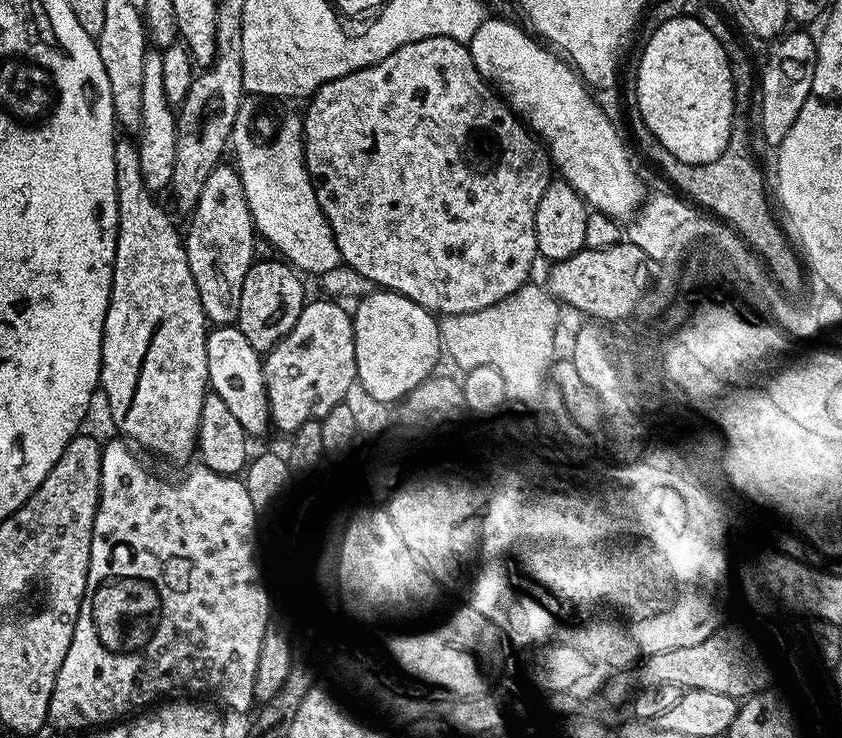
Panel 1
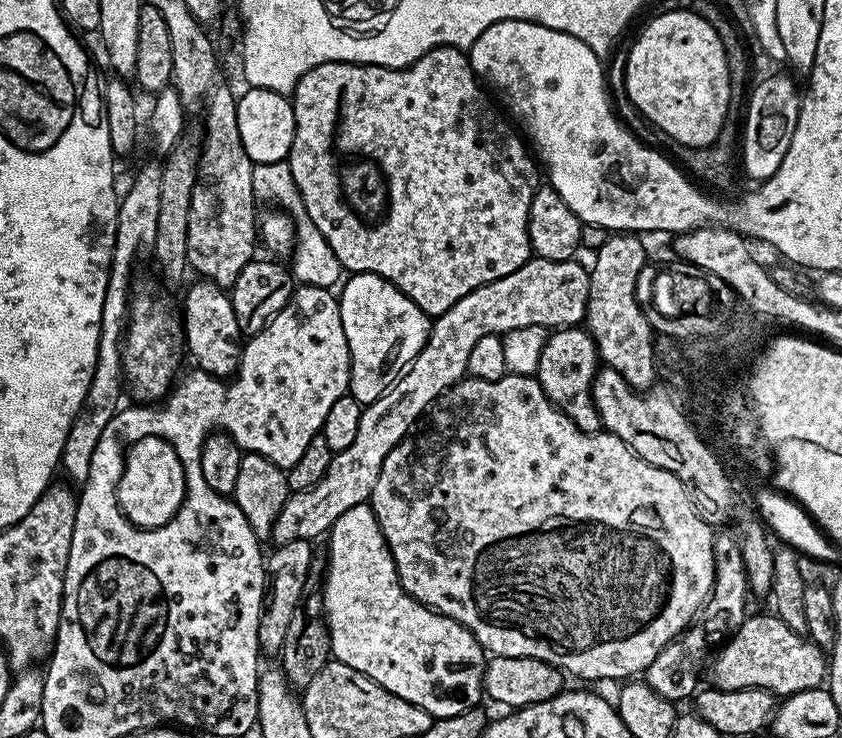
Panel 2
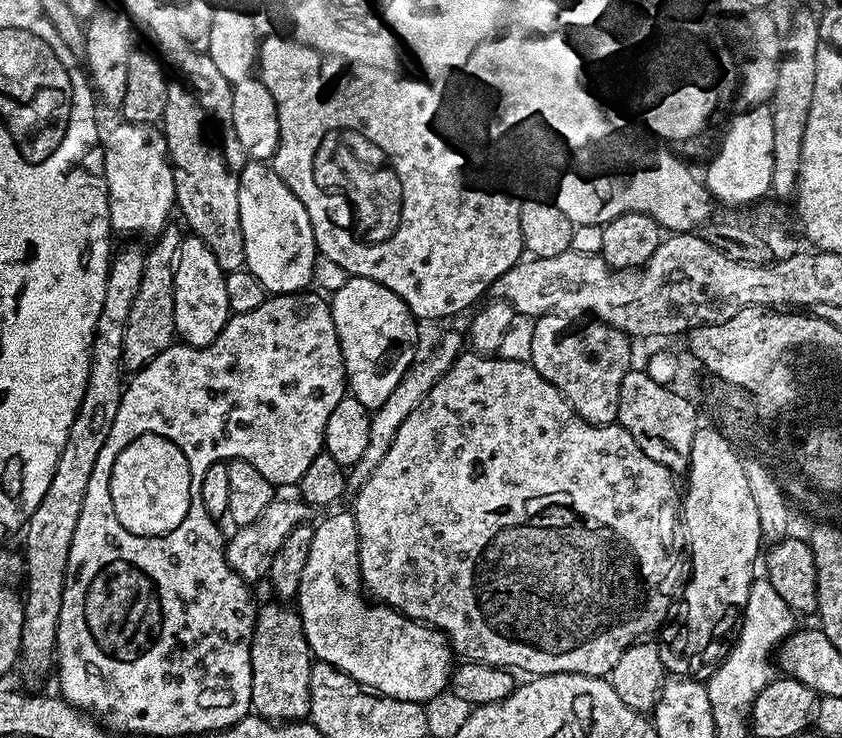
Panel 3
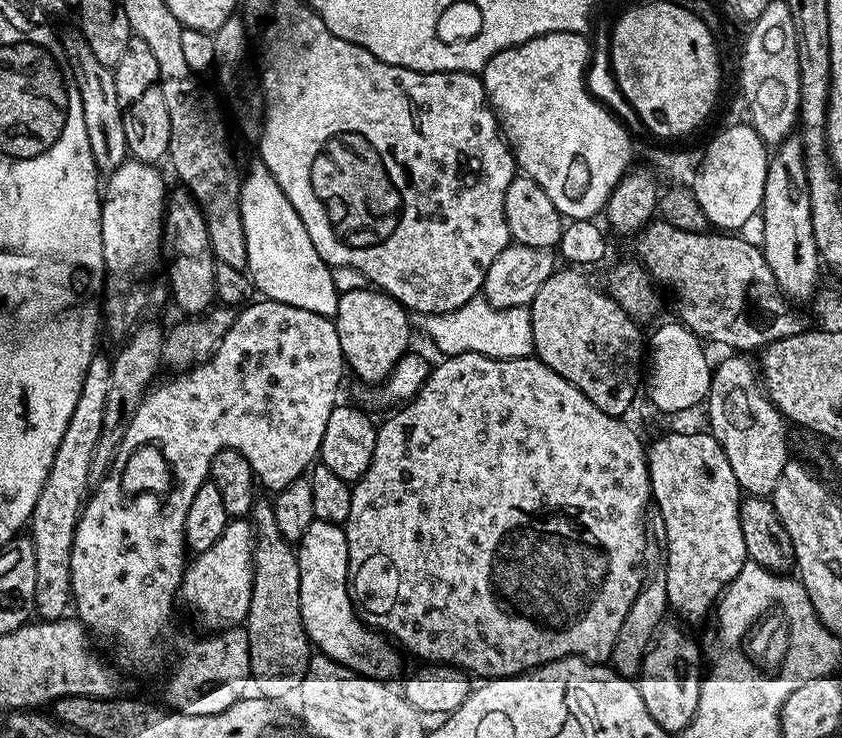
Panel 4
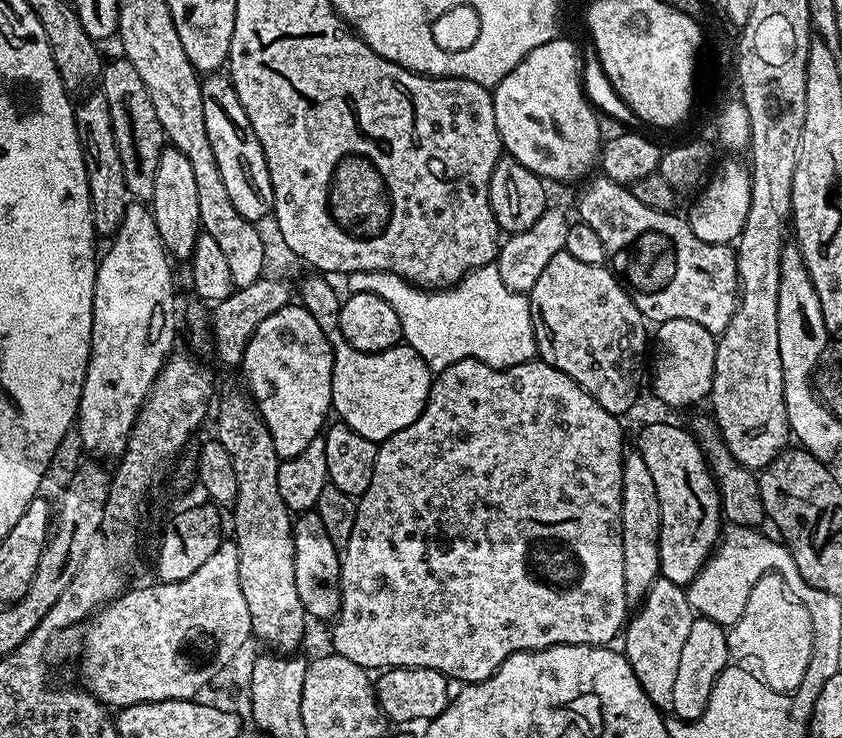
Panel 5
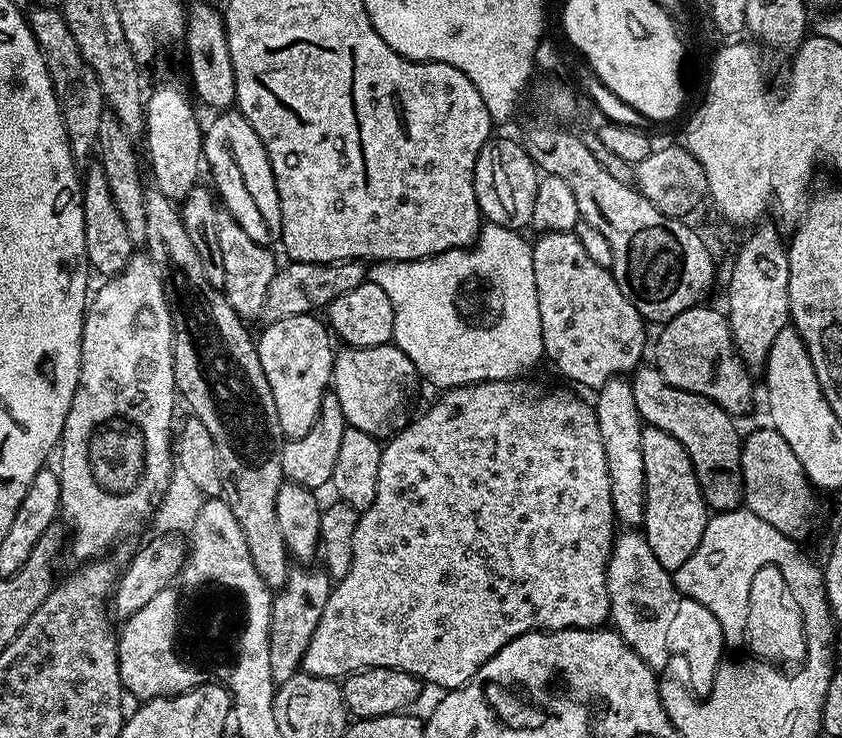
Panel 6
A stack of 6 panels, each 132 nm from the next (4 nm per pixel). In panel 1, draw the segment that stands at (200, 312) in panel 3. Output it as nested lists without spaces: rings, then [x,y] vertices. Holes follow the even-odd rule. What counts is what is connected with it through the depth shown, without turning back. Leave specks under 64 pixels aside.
[[[216,326],[206,338],[206,370],[208,387],[226,402],[226,407],[234,413],[234,418],[242,425],[249,437],[256,438],[270,428],[268,395],[264,385],[264,362],[261,353],[246,342],[239,326]]]

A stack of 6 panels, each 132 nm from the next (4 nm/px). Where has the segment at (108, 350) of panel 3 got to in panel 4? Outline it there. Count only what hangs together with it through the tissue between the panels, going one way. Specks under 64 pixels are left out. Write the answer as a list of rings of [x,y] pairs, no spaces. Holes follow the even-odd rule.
[[[93,355],[90,366],[86,370],[86,378],[82,378],[82,394],[78,394],[74,414],[70,414],[66,434],[62,434],[58,454],[54,454],[50,474],[46,474],[42,494],[38,494],[38,502],[32,511],[30,539],[34,546],[34,566],[36,567],[35,615],[44,622],[65,619],[73,603],[70,558],[80,514],[90,494],[90,481],[92,480],[90,462],[98,446],[98,437],[102,435],[102,417],[106,410],[106,393],[110,387],[110,370],[112,369],[111,359],[107,355],[105,357],[100,355]]]

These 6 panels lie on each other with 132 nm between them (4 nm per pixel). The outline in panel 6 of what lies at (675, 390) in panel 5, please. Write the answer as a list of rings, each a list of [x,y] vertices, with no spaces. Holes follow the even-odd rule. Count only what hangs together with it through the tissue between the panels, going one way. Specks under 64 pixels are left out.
[[[699,304],[690,310],[683,311],[672,320],[667,321],[661,328],[662,332],[658,336],[656,344],[656,367],[663,374],[671,385],[678,389],[684,389],[694,396],[699,396],[724,408],[733,416],[747,410],[752,400],[752,380],[751,373],[741,362],[740,356],[736,353],[732,344],[732,332],[729,330],[727,317],[706,304]],[[716,364],[722,364],[722,370],[715,370]]]

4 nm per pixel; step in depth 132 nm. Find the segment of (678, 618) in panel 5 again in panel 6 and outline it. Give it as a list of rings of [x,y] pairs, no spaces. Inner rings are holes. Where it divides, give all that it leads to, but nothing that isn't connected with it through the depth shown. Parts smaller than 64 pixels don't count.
[[[624,530],[612,541],[612,556],[608,560],[608,597],[610,598],[610,624],[620,637],[630,645],[634,654],[646,662],[653,672],[660,674],[668,664],[668,659],[673,659],[673,652],[667,647],[669,645],[669,625],[672,625],[674,614],[677,613],[681,595],[676,591],[676,582],[673,573],[667,572],[654,558],[650,550],[648,540],[640,530]]]

